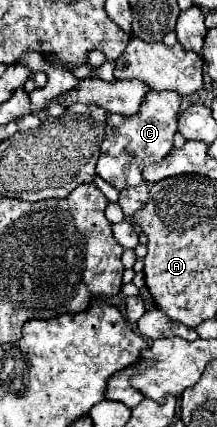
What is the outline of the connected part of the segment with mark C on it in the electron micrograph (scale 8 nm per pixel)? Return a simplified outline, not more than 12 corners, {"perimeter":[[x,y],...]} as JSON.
{"perimeter":[[181,95],[109,113],[97,175],[115,189],[173,149]]}

